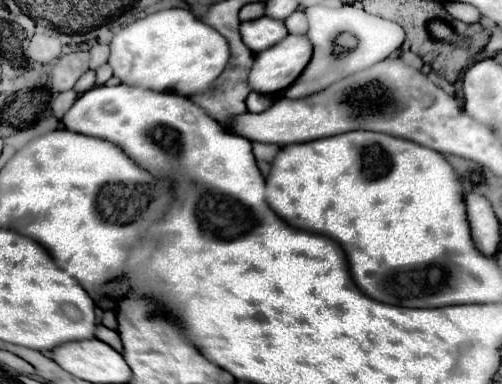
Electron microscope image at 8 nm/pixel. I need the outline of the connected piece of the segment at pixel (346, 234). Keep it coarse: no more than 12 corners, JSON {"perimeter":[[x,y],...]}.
{"perimeter":[[348,132],[276,154],[266,202],[350,270],[464,260],[442,154]]}

